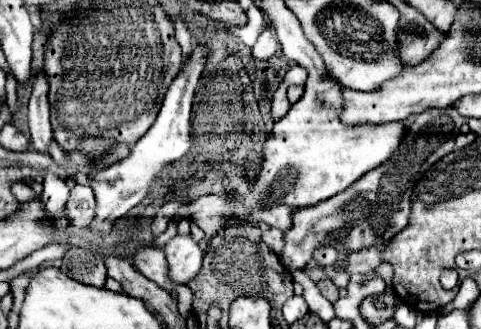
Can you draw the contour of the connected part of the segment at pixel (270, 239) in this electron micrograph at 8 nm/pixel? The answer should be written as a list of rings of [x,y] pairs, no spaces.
[[[260,224],[260,230],[262,230],[262,240],[264,244],[272,250],[272,252],[280,252],[282,250],[282,232],[278,228],[272,228],[268,224]]]

